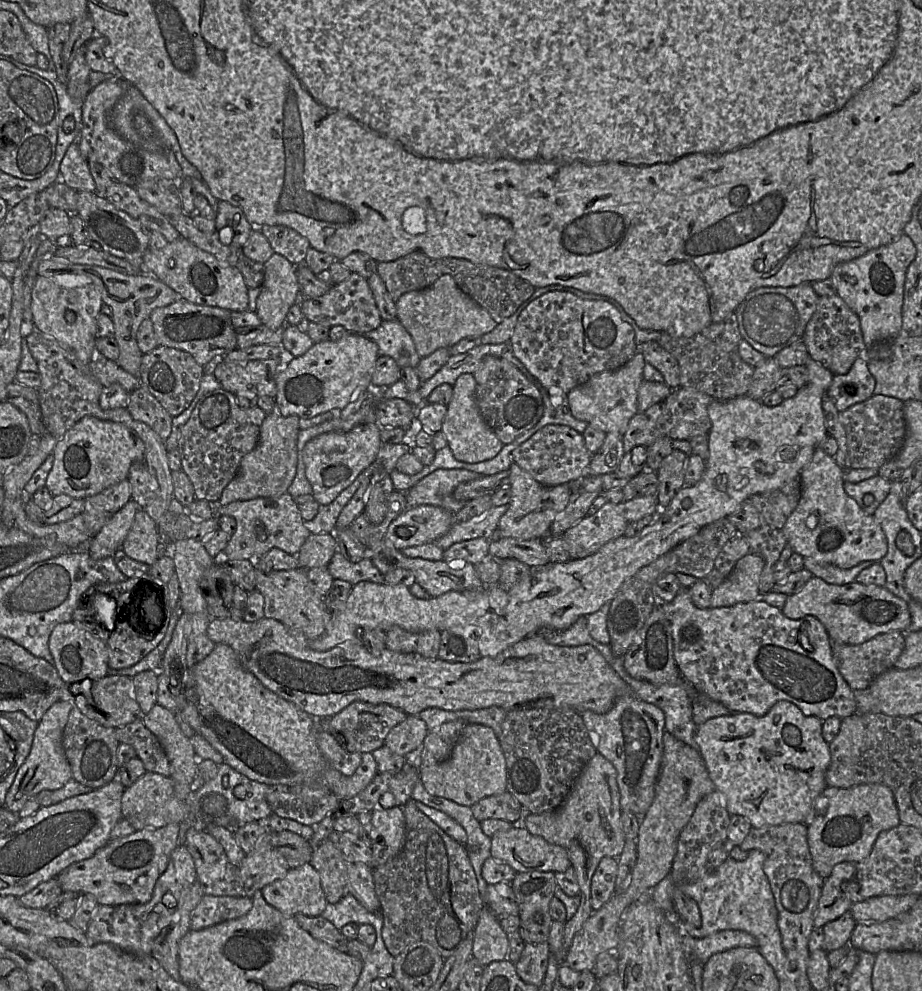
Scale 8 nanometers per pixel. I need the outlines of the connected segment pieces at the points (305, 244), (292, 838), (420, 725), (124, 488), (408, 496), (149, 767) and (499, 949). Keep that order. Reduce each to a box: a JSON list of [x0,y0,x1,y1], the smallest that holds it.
[[259,225,310,265],[271,831,314,869],[385,715,428,756],[84,479,131,514],[404,469,488,513],[115,720,170,776],[473,907,509,967]]

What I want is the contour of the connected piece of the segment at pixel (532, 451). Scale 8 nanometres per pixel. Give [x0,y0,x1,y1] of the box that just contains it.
[511,424,593,486]

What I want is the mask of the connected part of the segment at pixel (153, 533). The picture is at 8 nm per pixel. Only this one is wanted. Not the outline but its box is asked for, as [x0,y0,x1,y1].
[121,510,161,565]

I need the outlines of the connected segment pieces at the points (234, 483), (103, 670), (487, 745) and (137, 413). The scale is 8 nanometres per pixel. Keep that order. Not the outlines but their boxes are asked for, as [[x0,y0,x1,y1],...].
[[219,412,299,504],[49,621,109,685],[420,724,507,807],[127,386,172,442]]

